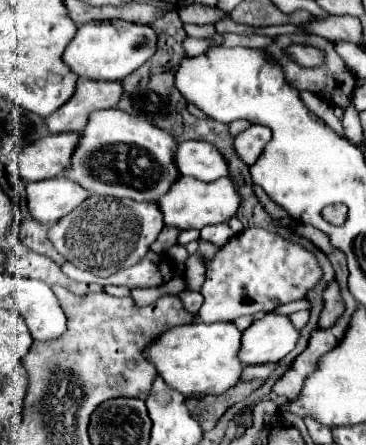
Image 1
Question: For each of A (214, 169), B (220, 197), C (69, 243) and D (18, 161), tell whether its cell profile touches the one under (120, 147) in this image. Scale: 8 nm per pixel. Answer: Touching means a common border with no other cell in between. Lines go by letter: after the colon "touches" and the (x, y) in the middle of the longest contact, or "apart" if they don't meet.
A: touches (175, 159)
B: touches (169, 189)
C: touches (123, 197)
D: touches (74, 152)

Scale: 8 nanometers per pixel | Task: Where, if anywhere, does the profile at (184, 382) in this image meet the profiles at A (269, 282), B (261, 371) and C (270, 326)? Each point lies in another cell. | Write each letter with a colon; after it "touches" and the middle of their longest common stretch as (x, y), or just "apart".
A: touches (214, 322)
B: touches (242, 372)
C: touches (240, 350)

